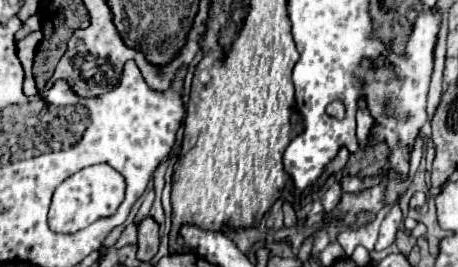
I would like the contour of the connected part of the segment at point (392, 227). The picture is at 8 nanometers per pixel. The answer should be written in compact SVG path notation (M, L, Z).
M394 206L382 222L380 236L378 236L378 242L376 242L376 250L384 250L384 248L388 248L390 244L396 242L396 232L398 232L400 224L402 224L402 212L400 212L398 206Z

